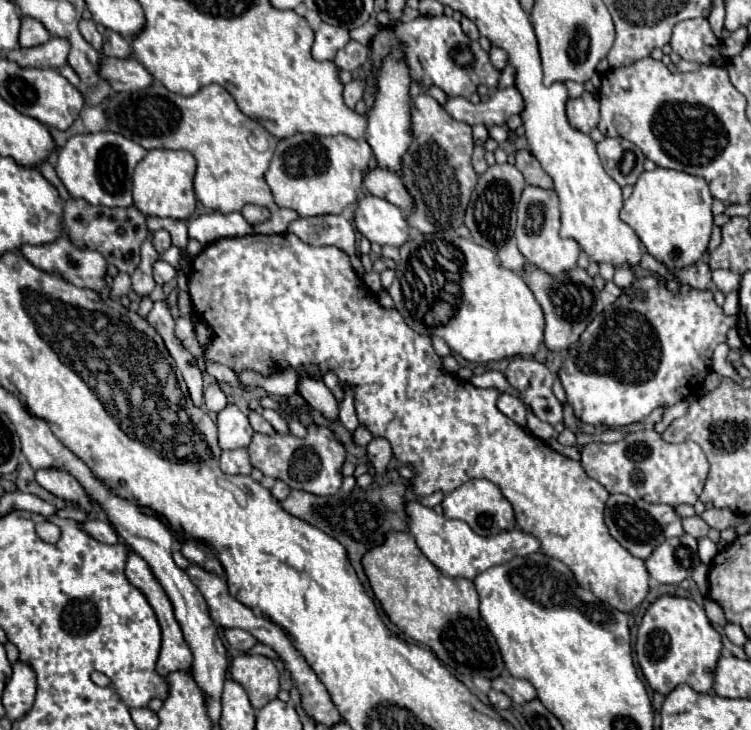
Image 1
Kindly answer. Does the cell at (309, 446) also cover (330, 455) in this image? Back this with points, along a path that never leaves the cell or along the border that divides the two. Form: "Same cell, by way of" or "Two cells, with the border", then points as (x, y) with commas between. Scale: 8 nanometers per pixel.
Same cell, by way of (320, 448)

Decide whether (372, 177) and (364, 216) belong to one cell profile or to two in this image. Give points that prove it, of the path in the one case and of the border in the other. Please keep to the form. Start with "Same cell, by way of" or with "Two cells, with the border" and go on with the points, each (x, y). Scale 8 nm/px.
Two cells, with the border (363, 192), (384, 198), (406, 213)

